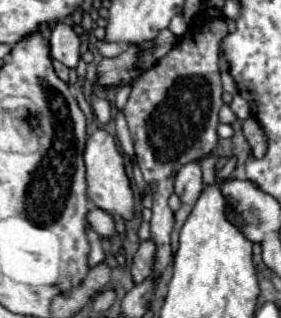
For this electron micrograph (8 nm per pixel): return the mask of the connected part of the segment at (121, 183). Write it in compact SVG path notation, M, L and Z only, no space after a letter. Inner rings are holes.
M95 129L87 137L87 197L107 213L121 215L123 219L133 217L133 191L129 187L129 179L125 175L123 157L117 151L115 139L105 129Z

